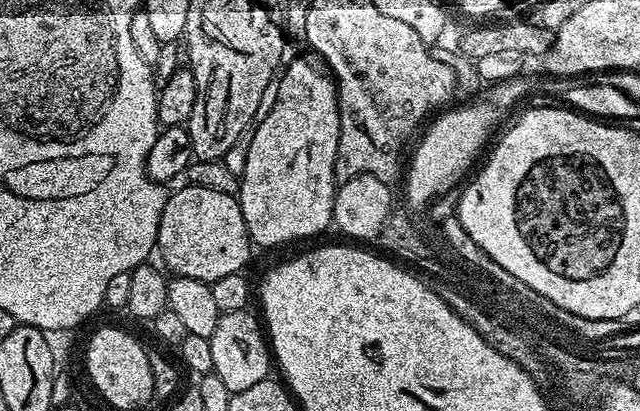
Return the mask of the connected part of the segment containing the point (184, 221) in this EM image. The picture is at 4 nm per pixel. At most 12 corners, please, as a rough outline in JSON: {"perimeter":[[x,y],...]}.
{"perimeter":[[183,186],[156,246],[173,276],[209,285],[254,247],[239,198]]}

